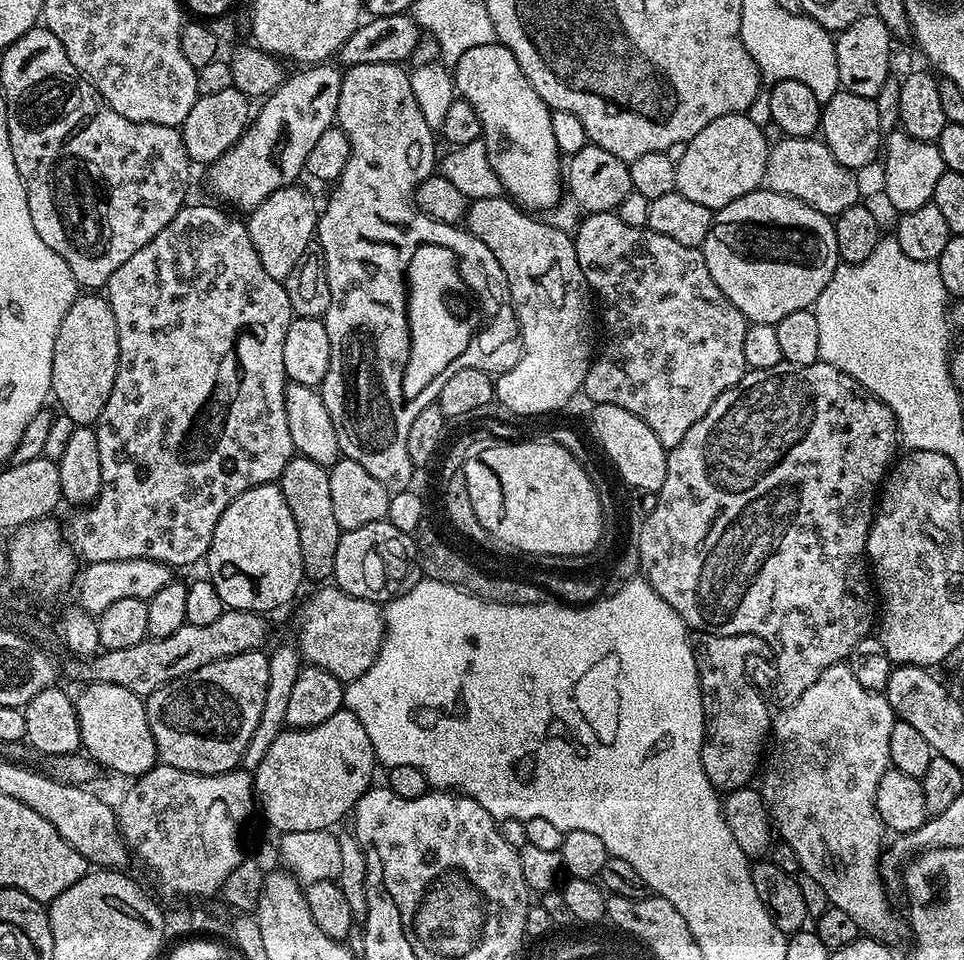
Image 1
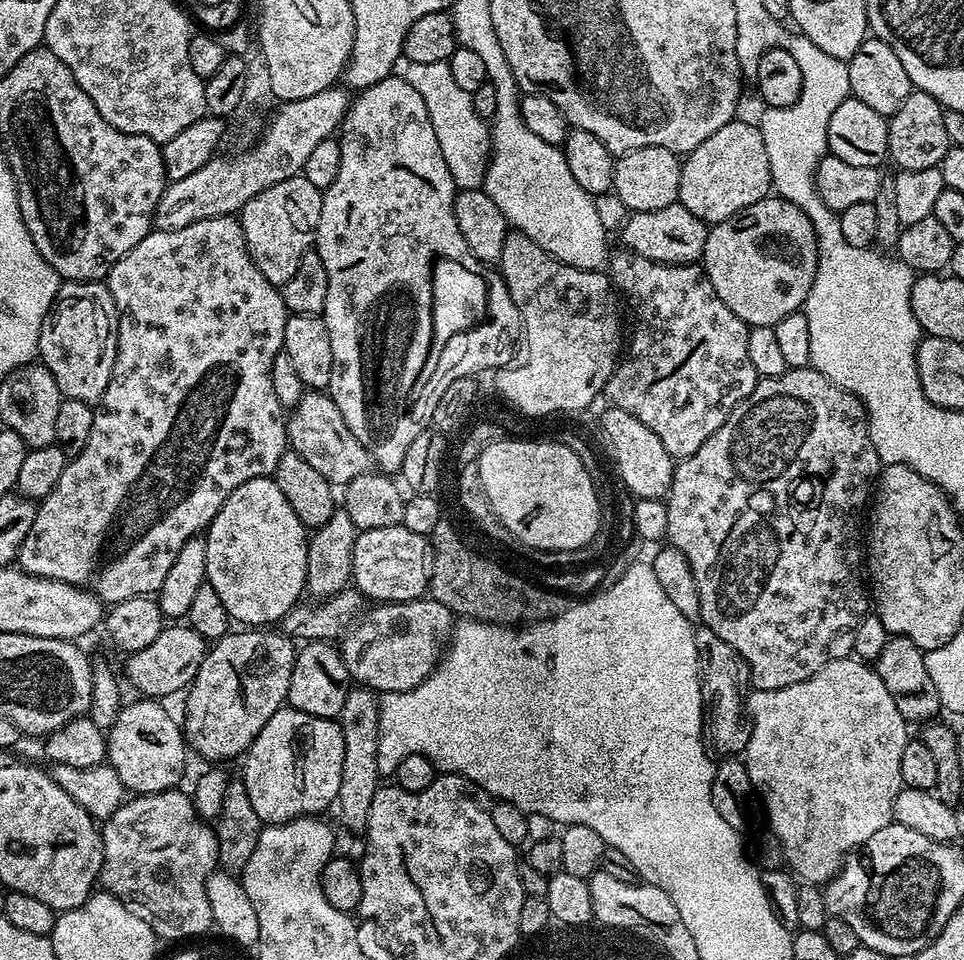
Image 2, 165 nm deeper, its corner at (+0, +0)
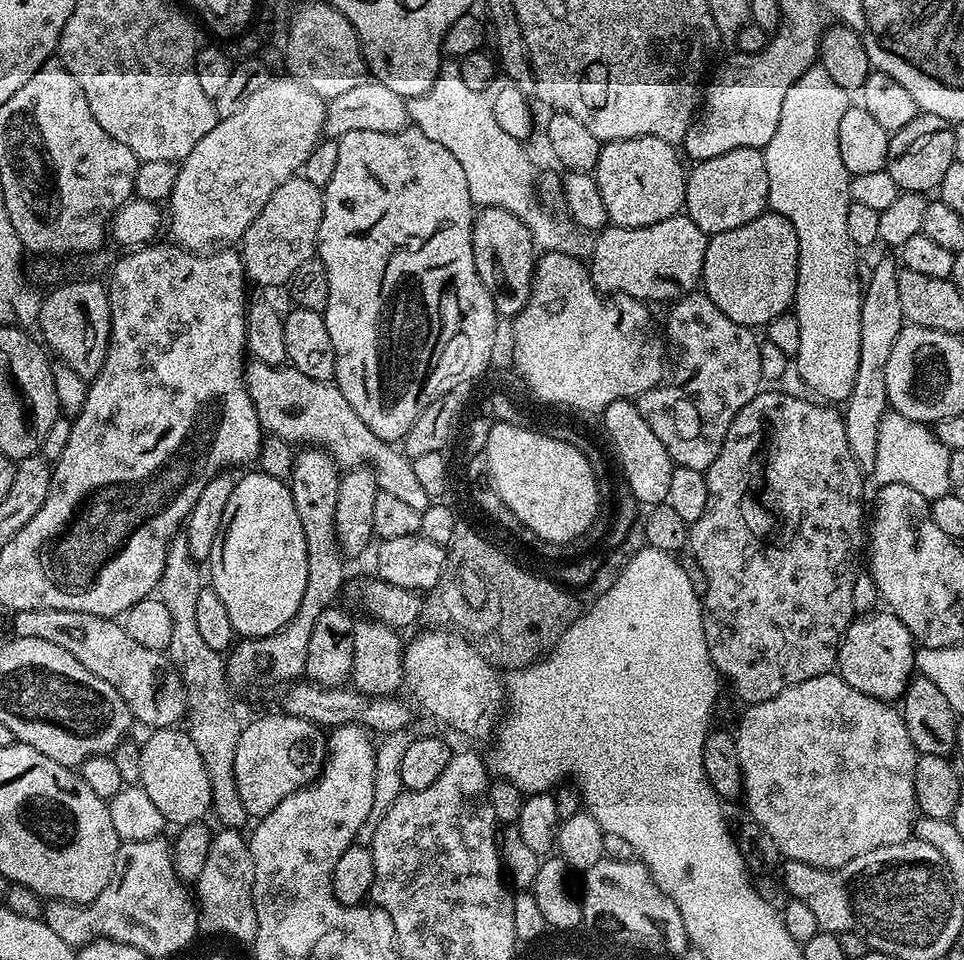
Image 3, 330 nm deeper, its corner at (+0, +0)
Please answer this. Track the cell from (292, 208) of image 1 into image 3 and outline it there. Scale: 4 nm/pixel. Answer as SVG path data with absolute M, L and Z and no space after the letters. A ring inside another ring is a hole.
M300 174L282 182L282 186L270 194L266 206L262 206L258 218L250 222L246 234L238 242L245 277L264 288L276 288L292 281L294 270L317 255L316 239L322 226L323 209L324 194L314 182L305 180Z

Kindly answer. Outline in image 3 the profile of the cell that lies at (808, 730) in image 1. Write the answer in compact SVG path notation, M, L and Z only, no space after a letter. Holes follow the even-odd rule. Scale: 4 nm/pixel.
M835 671L822 674L818 678L806 678L806 682L798 682L794 686L786 686L782 694L774 694L774 698L766 698L766 702L747 705L743 710L744 717L740 725L734 728L738 758L742 762L744 775L743 803L748 803L747 815L755 820L774 842L781 857L797 860L815 868L837 868L858 854L866 854L870 850L878 850L878 846L894 846L898 842L909 839L913 835L914 825L918 819L916 795L914 794L914 766L918 755L915 746L910 742L910 734L906 734L906 722L899 711L896 712L891 703L875 700L873 696L862 694L862 690L854 690Z

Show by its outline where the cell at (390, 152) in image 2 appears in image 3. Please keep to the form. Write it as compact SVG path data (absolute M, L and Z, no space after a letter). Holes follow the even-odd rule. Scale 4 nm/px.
M409 126L394 134L378 134L378 130L350 130L350 134L338 139L338 163L330 182L322 190L324 209L322 210L322 226L318 230L316 251L318 258L326 266L326 282L330 282L330 302L326 302L323 318L326 331L330 334L330 342L334 342L334 362L336 375L334 383L342 390L346 402L354 406L354 414L378 434L378 438L389 442L403 441L405 434L414 426L422 405L418 402L418 390L422 390L424 379L428 377L428 369L434 363L438 351L436 343L440 337L440 300L452 281L459 277L462 265L470 264L472 254L472 221L474 205L470 198L470 189L466 186L466 173L462 165L446 146L434 142L434 138L426 138L422 130Z

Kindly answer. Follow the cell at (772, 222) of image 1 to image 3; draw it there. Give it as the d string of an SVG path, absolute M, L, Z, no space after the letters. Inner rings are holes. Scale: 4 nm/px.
M765 211L763 216L754 218L754 222L746 222L746 226L738 226L734 230L726 230L717 236L708 238L706 258L704 259L704 274L702 291L709 296L734 322L744 324L753 330L766 326L778 314L789 311L796 298L796 283L798 282L798 234L794 234L794 226L777 212Z

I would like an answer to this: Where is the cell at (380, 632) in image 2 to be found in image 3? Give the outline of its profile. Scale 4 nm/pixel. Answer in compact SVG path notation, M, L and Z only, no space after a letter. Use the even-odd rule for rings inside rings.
M444 628L426 631L418 633L412 641L409 639L404 646L404 684L412 691L411 699L417 705L420 703L434 719L449 724L464 736L473 736L476 740L489 737L506 704L506 686L501 677L499 680L497 669L491 660L481 654L475 643L469 642L461 633Z

